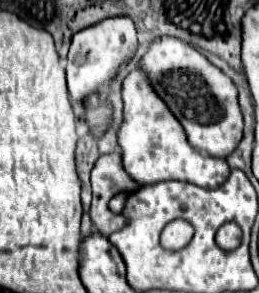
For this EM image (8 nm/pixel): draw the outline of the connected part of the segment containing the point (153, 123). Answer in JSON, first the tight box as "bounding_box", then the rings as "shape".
{"bounding_box":[119,69,231,189],"shape":[[[135,69],[123,81],[123,103],[125,121],[119,129],[119,145],[123,149],[125,171],[137,183],[147,185],[177,179],[205,189],[217,189],[219,185],[223,185],[223,181],[227,181],[227,173],[231,173],[227,161],[199,153],[189,145],[185,129],[179,125],[171,109],[167,109],[167,103],[155,93],[143,69]]]}

